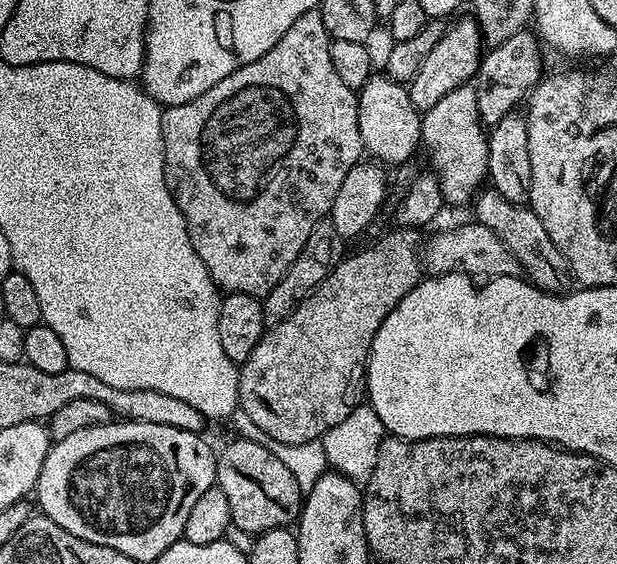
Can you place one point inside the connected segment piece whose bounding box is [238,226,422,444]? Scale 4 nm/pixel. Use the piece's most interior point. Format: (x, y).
(308, 371)

